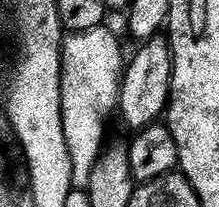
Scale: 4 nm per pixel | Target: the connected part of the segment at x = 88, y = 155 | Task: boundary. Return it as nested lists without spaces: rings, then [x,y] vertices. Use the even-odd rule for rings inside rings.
[[[99,24],[93,29],[78,29],[69,32],[60,42],[60,122],[62,135],[66,139],[66,151],[70,155],[72,184],[76,187],[84,187],[88,184],[90,171],[100,157],[101,148],[105,144],[104,124],[107,123],[111,113],[113,116],[120,95],[122,72],[120,41],[110,30],[104,28],[103,24]]]

